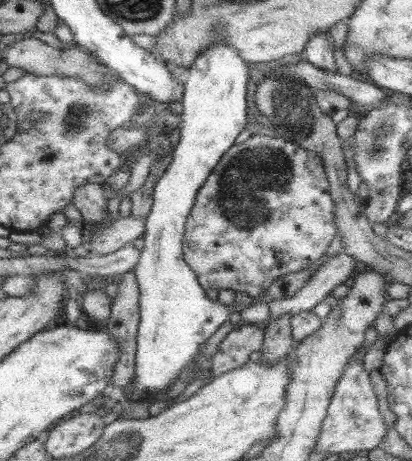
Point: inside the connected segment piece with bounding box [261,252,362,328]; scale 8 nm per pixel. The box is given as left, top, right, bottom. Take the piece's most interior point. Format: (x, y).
(335, 271)

